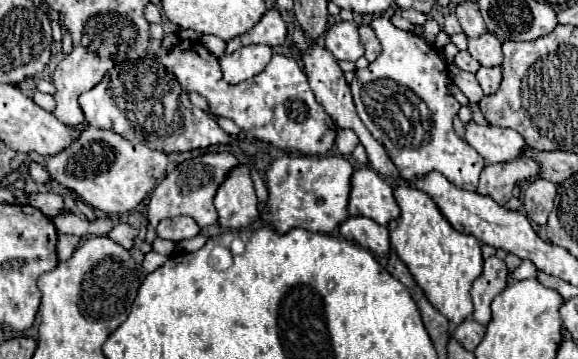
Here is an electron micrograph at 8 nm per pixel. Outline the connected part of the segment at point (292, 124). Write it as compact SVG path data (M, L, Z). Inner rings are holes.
M180 39L166 55L160 57L160 61L176 75L184 91L194 91L208 101L214 117L232 119L242 131L250 133L258 141L266 141L284 151L296 151L300 155L324 155L334 145L338 127L314 99L302 67L292 57L272 55L260 75L238 85L224 81L218 59L204 47L202 41Z

